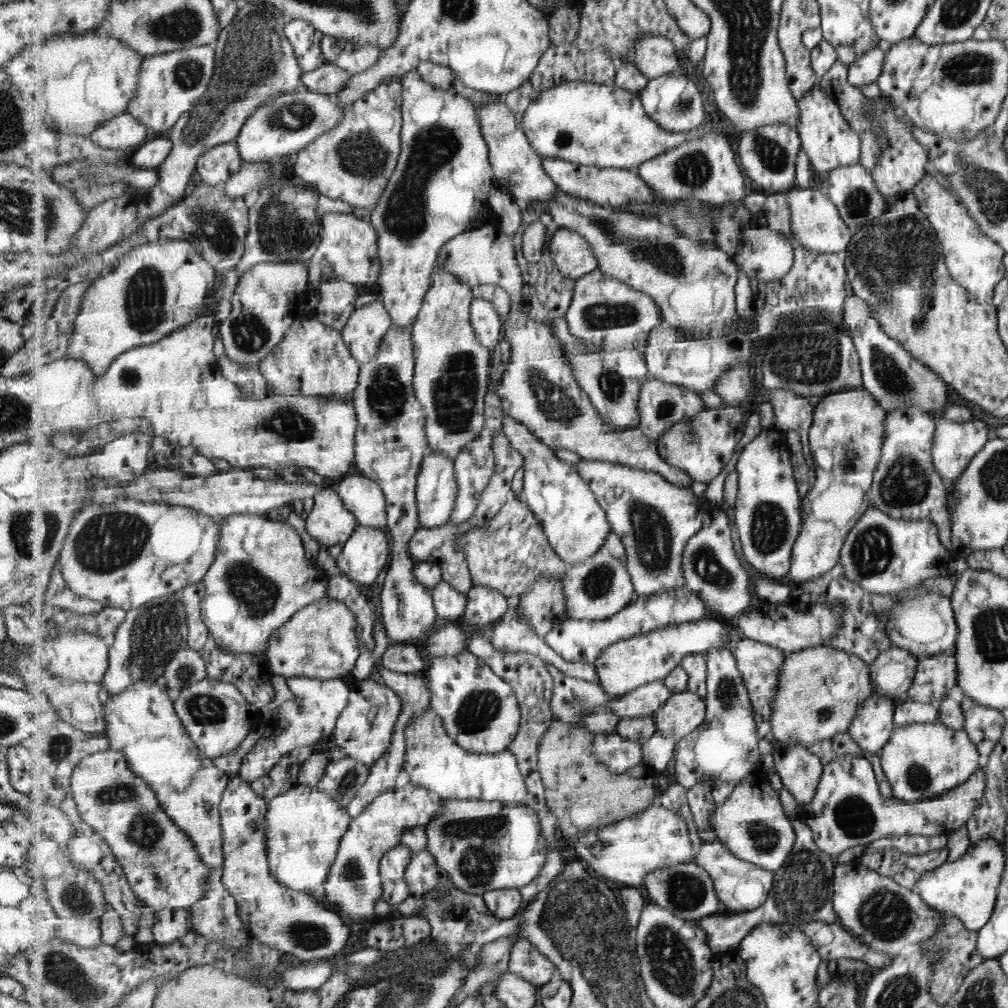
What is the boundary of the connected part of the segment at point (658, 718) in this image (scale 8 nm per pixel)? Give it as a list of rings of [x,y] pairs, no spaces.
[[[691,691],[683,692],[681,694],[674,694],[665,702],[665,706],[660,708],[654,719],[658,730],[666,737],[677,737],[683,739],[686,736],[691,735],[705,722],[708,705],[704,698],[699,694]]]

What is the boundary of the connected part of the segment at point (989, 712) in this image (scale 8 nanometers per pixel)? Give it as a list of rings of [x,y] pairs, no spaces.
[[[963,697],[960,701],[963,714],[963,730],[968,734],[979,752],[980,759],[984,759],[995,742],[999,739],[1005,720],[1000,710],[979,705],[975,700]]]

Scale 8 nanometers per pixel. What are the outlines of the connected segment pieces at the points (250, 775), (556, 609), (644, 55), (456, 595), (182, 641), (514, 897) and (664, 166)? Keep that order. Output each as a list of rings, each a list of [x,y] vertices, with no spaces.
[[[302,676],[284,679],[295,700],[287,700],[277,706],[261,738],[241,760],[239,776],[252,783],[269,774],[279,761],[299,747],[319,748],[333,735],[341,713],[348,707],[352,687],[342,679],[323,680]]]
[[[541,576],[531,592],[518,596],[518,602],[521,617],[541,637],[546,637],[555,625],[569,619],[567,597],[557,580]]]
[[[651,32],[645,33],[645,37],[637,41],[634,61],[649,80],[669,74],[680,67],[677,45],[669,37]]]
[[[445,580],[431,588],[431,591],[437,614],[441,618],[448,618],[452,622],[461,621],[461,618],[467,612],[468,594],[459,592]]]
[[[175,593],[165,594],[161,598],[153,598],[139,608],[128,610],[125,621],[119,625],[115,643],[110,647],[109,670],[102,681],[104,697],[117,695],[127,689],[129,685],[137,683],[137,679],[163,680],[165,666],[168,665],[175,655],[182,649],[188,649],[189,625],[187,624],[187,609],[185,603],[175,599]]]
[[[494,889],[481,895],[481,900],[496,918],[510,920],[521,912],[524,897],[519,889]]]
[[[717,132],[705,134],[703,138],[689,140],[680,147],[663,152],[657,158],[636,167],[635,171],[664,202],[691,199],[721,205],[743,201],[747,196],[745,176],[737,164],[735,150],[729,140]]]

